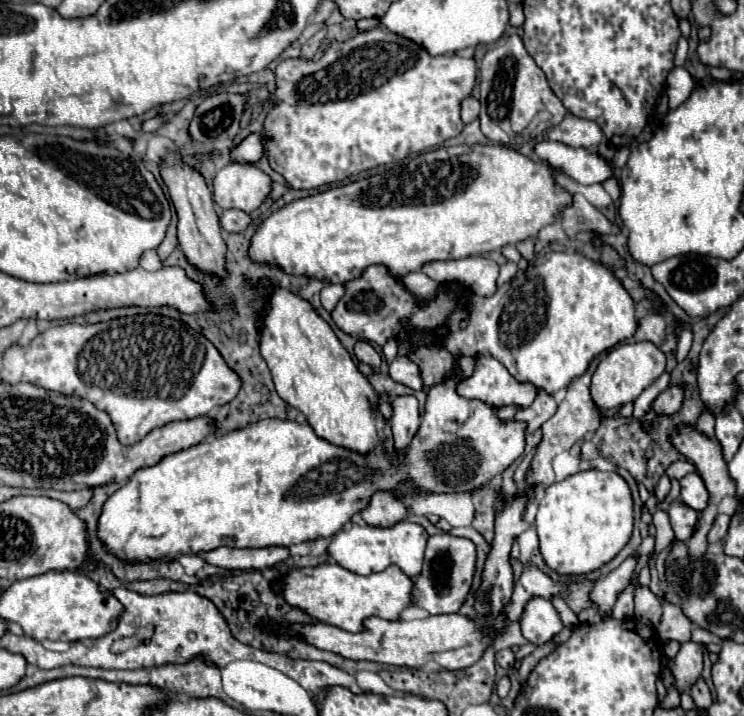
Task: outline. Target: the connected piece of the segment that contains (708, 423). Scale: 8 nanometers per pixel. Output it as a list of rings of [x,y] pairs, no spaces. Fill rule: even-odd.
[[[704,409],[704,411],[700,413],[700,419],[696,421],[696,427],[698,427],[704,435],[714,437],[714,415],[712,415],[710,409]]]

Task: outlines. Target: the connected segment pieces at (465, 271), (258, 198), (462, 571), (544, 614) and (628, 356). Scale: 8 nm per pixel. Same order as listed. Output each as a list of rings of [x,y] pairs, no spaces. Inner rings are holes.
[[[482,255],[464,257],[456,261],[432,261],[420,269],[438,283],[462,283],[476,295],[494,295],[498,279],[498,263]]]
[[[230,163],[222,167],[212,183],[214,201],[222,209],[254,211],[258,209],[272,189],[272,179],[256,165]]]
[[[450,533],[432,535],[426,545],[424,569],[416,579],[412,579],[414,603],[426,609],[430,615],[458,613],[470,593],[474,581],[474,567],[476,567],[476,545],[470,539],[454,537]]]
[[[534,597],[532,601],[528,601],[524,617],[520,621],[522,627],[522,635],[534,643],[534,645],[544,645],[548,643],[556,633],[562,631],[562,621],[558,611],[554,609],[554,605],[546,599]]]
[[[654,343],[618,345],[602,357],[592,375],[592,387],[590,387],[592,399],[602,411],[620,407],[624,403],[632,403],[646,387],[650,387],[664,373],[664,367],[666,367],[666,357]]]

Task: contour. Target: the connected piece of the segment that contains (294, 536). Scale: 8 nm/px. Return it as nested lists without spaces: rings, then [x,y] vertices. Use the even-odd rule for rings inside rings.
[[[448,379],[448,381],[436,385],[436,387],[432,387],[428,391],[428,397],[426,397],[426,403],[424,403],[422,423],[418,427],[418,433],[410,441],[408,451],[404,453],[402,459],[398,457],[396,449],[390,451],[390,453],[382,449],[382,451],[370,451],[370,453],[362,455],[358,451],[350,451],[350,449],[332,445],[326,439],[318,437],[308,423],[296,423],[296,421],[286,421],[286,419],[262,419],[262,421],[250,423],[250,425],[246,425],[242,429],[234,429],[234,431],[228,431],[224,435],[216,435],[216,437],[212,437],[212,441],[202,441],[202,443],[198,443],[198,445],[194,445],[190,449],[168,455],[154,467],[146,467],[146,469],[136,471],[132,475],[132,479],[128,483],[124,483],[114,495],[110,495],[108,501],[104,503],[104,509],[102,509],[102,515],[100,515],[100,521],[98,521],[98,537],[106,543],[106,547],[114,555],[118,555],[124,561],[150,561],[150,559],[172,561],[172,559],[176,559],[180,555],[196,555],[198,551],[210,551],[210,549],[216,549],[220,545],[226,545],[226,547],[276,547],[276,545],[278,547],[290,547],[294,543],[316,541],[318,537],[330,539],[348,521],[352,521],[352,517],[356,513],[360,513],[364,507],[368,507],[368,499],[372,499],[372,495],[376,491],[392,491],[402,501],[410,499],[410,497],[416,497],[422,491],[426,491],[426,493],[464,493],[464,491],[474,493],[476,489],[482,489],[482,487],[490,485],[492,479],[502,475],[524,453],[526,423],[516,421],[516,419],[502,421],[498,417],[498,411],[492,405],[488,405],[484,401],[478,401],[478,399],[466,399],[466,397],[458,395],[458,391],[456,391],[458,381],[460,379]],[[402,487],[408,487],[410,493],[404,493]]]

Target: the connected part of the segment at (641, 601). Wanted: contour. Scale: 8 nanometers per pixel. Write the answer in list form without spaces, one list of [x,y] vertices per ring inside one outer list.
[[[636,585],[634,603],[636,603],[636,619],[646,627],[650,627],[652,631],[656,631],[662,617],[662,605],[656,599],[656,595],[648,587]]]

